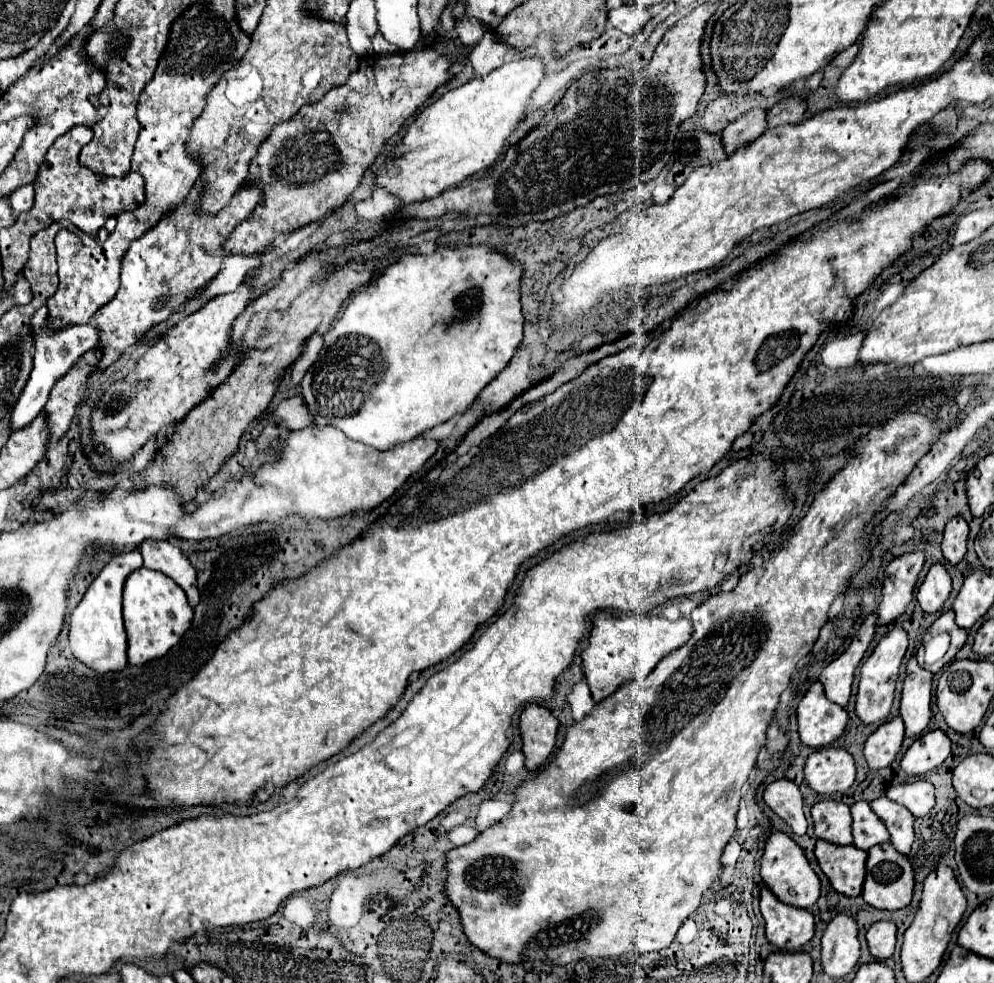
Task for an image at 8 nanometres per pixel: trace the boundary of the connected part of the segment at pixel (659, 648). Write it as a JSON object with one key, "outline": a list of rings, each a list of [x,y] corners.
{"outline":[[[607,611],[595,613],[589,647],[581,653],[587,685],[595,703],[609,697],[623,683],[640,678],[642,674],[644,678],[647,677],[665,655],[687,643],[691,631],[691,621],[685,617],[667,621],[665,617],[657,615],[613,615]]]}

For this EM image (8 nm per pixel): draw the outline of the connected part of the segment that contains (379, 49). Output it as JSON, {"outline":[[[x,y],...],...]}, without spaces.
{"outline":[[[375,35],[373,37],[373,51],[379,55],[393,55],[393,53],[399,53],[399,47],[393,47],[393,43],[389,43],[383,35]]]}

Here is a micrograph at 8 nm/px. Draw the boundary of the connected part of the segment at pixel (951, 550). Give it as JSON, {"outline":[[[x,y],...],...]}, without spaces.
{"outline":[[[953,517],[943,533],[943,543],[941,543],[941,551],[945,555],[945,559],[951,565],[957,565],[965,553],[967,553],[967,537],[969,537],[969,525],[963,517]]]}

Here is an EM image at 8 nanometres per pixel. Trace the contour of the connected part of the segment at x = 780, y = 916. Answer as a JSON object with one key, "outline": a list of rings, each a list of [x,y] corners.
{"outline":[[[769,887],[761,889],[761,915],[765,919],[767,941],[783,951],[799,951],[807,941],[811,941],[811,937],[815,933],[813,913],[807,909],[799,909],[799,907],[793,907],[793,905],[779,901],[775,895],[771,895]]]}

